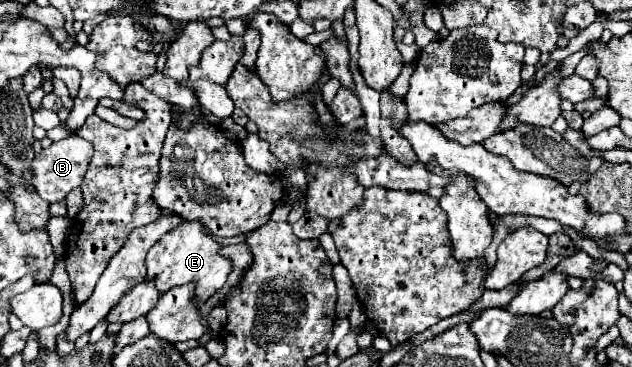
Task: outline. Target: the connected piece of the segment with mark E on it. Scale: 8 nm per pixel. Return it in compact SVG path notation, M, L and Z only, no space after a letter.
M183 221L147 253L147 281L155 283L159 295L175 285L195 283L195 303L203 305L217 289L225 285L231 271L231 261L219 255L219 247L221 245L207 235L207 229L199 221Z

